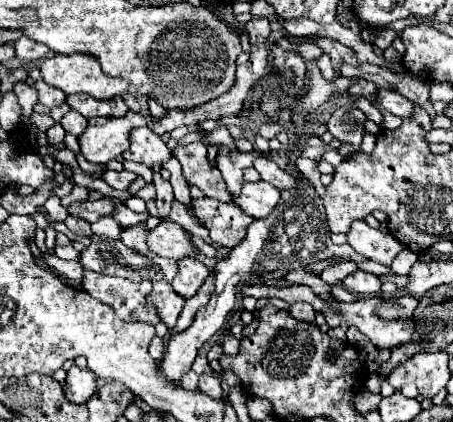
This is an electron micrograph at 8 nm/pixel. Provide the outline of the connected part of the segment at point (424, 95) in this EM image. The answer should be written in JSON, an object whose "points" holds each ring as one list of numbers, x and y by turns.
{"points":[[343,64,341,66,341,74,343,76,359,76,365,80,375,82,379,88,389,88,395,92,401,92,405,98,409,98,413,104,423,106,429,114,431,120,437,116,433,104,431,104,431,96,429,96,429,82,415,78,411,72,389,72,387,68,375,66,375,64]]}

